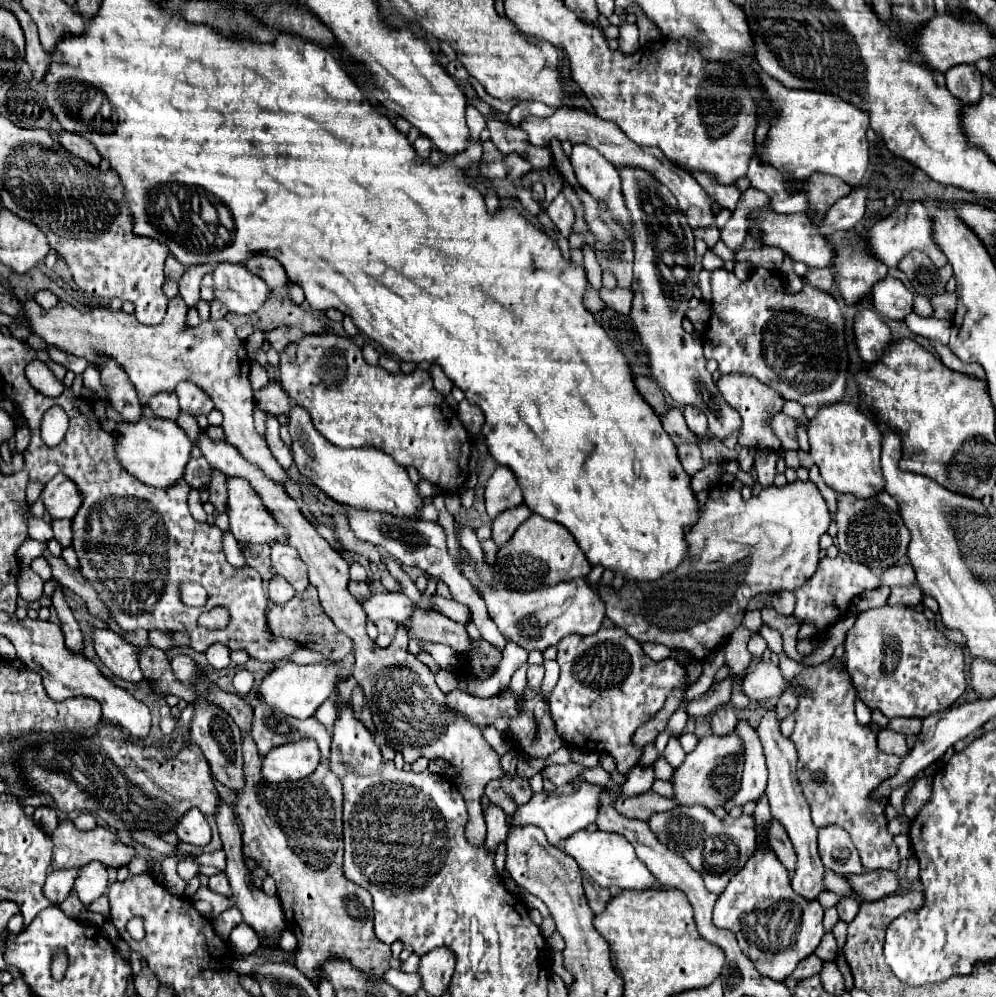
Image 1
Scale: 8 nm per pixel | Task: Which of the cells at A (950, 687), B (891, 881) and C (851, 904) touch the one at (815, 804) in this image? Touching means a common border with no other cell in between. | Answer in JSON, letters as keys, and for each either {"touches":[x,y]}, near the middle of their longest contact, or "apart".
{"A":{"touches":[849,677]},"B":{"touches":[881,868]},"C":"apart"}

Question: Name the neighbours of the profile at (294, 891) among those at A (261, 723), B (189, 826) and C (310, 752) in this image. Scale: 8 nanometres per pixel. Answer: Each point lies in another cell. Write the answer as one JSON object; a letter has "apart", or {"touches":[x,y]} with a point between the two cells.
{"A":{"touches":[255,745]},"B":"apart","C":{"touches":[285,782]}}

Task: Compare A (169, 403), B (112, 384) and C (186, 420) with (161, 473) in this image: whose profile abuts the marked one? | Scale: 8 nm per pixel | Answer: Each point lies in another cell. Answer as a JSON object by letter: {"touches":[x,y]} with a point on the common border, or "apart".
{"A":{"touches":[165,418]},"B":{"touches":[135,421]},"C":{"touches":[185,432]}}

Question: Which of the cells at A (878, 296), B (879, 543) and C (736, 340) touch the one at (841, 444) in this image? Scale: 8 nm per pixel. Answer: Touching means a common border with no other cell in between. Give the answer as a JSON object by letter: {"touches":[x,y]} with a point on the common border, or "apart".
{"A":"apart","B":{"touches":[855,496]},"C":{"touches":[829,404]}}

